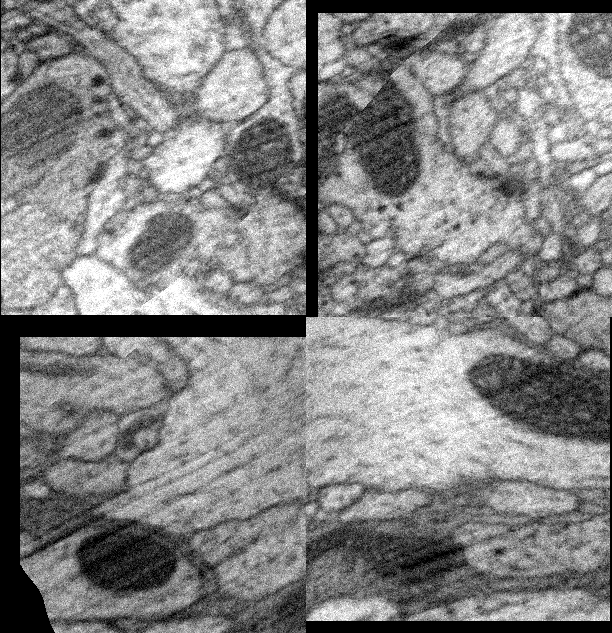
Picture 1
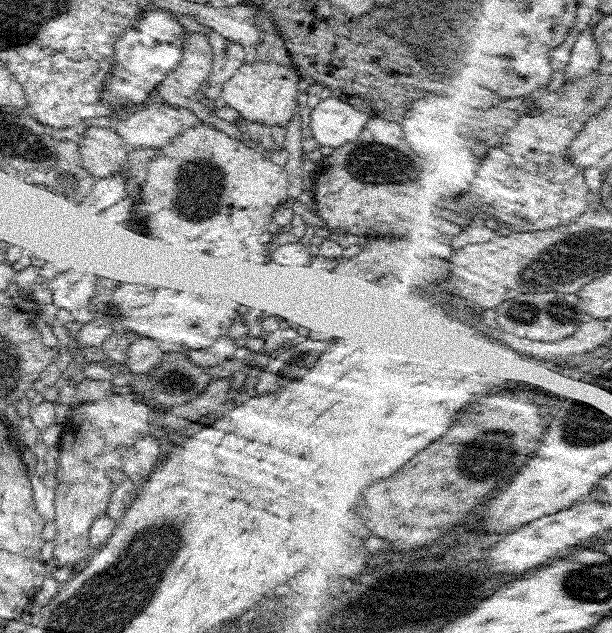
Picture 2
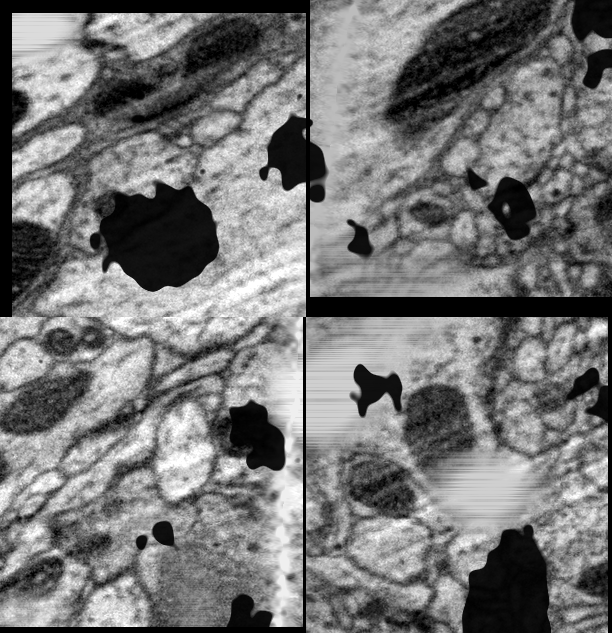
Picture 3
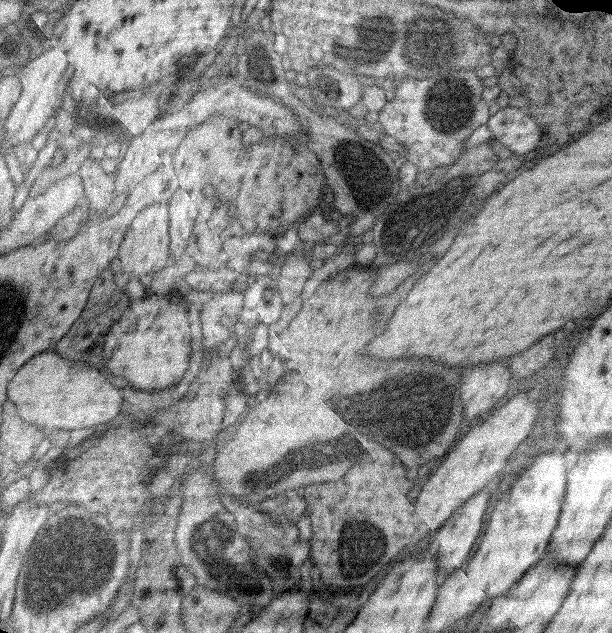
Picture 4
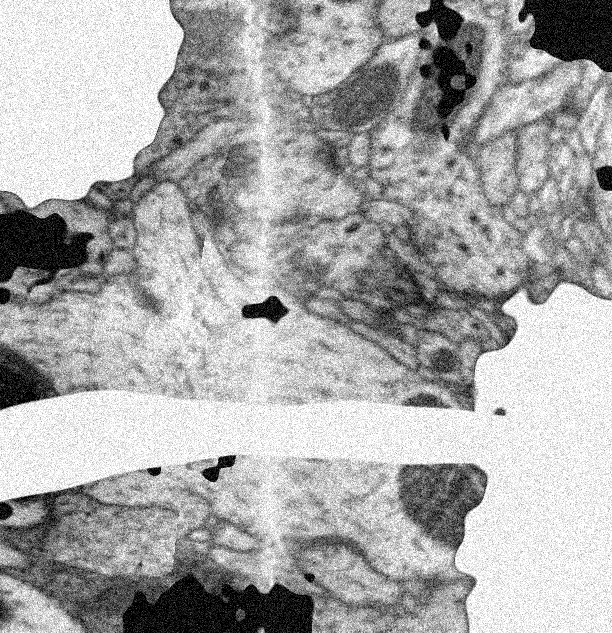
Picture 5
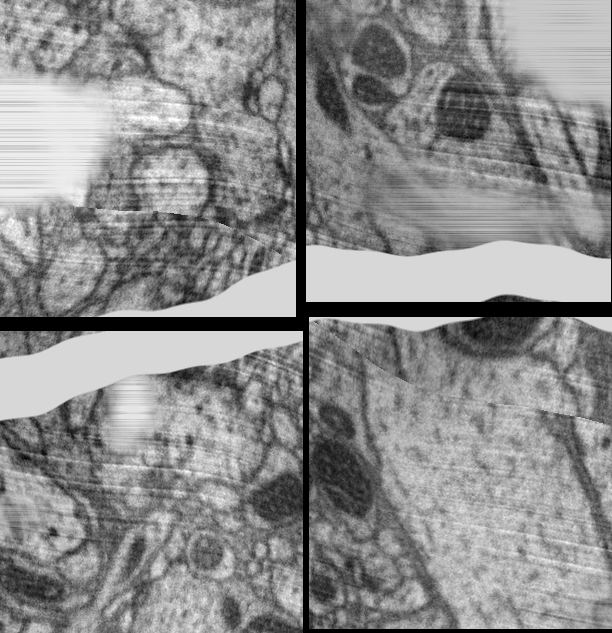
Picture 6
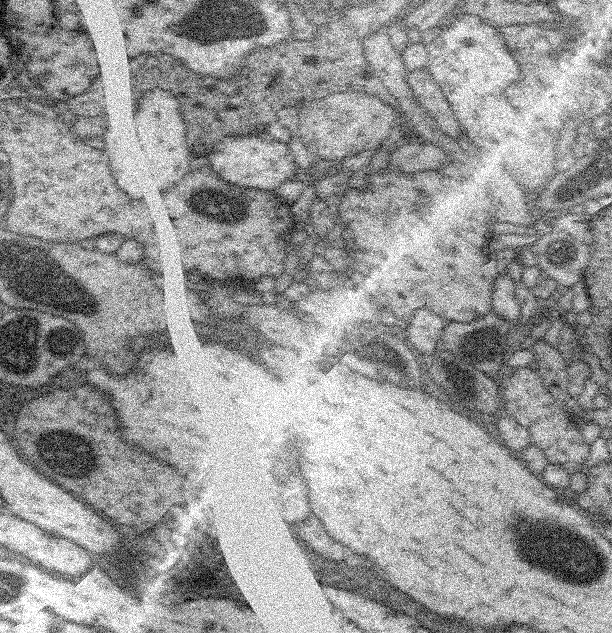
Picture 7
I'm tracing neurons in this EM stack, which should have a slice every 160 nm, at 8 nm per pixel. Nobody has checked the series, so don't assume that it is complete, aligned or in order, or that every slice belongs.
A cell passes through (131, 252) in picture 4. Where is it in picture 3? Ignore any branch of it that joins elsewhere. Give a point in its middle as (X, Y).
(396, 546)

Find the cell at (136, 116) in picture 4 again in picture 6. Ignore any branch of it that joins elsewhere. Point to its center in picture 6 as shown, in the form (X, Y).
(9, 340)

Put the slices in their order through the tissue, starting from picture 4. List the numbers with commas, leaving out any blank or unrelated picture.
4, 6, 7, 2, 3, 1, 5

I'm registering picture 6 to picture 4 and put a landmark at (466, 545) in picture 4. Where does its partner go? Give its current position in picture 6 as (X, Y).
(597, 142)

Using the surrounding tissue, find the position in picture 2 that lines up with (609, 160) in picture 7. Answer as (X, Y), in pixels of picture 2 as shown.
(15, 131)

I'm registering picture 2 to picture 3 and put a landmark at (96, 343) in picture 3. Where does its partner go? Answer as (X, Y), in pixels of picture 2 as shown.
(523, 298)

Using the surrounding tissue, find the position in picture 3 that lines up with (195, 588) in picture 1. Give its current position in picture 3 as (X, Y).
(40, 197)

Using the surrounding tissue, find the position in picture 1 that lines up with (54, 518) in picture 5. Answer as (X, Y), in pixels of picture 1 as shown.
(192, 575)

